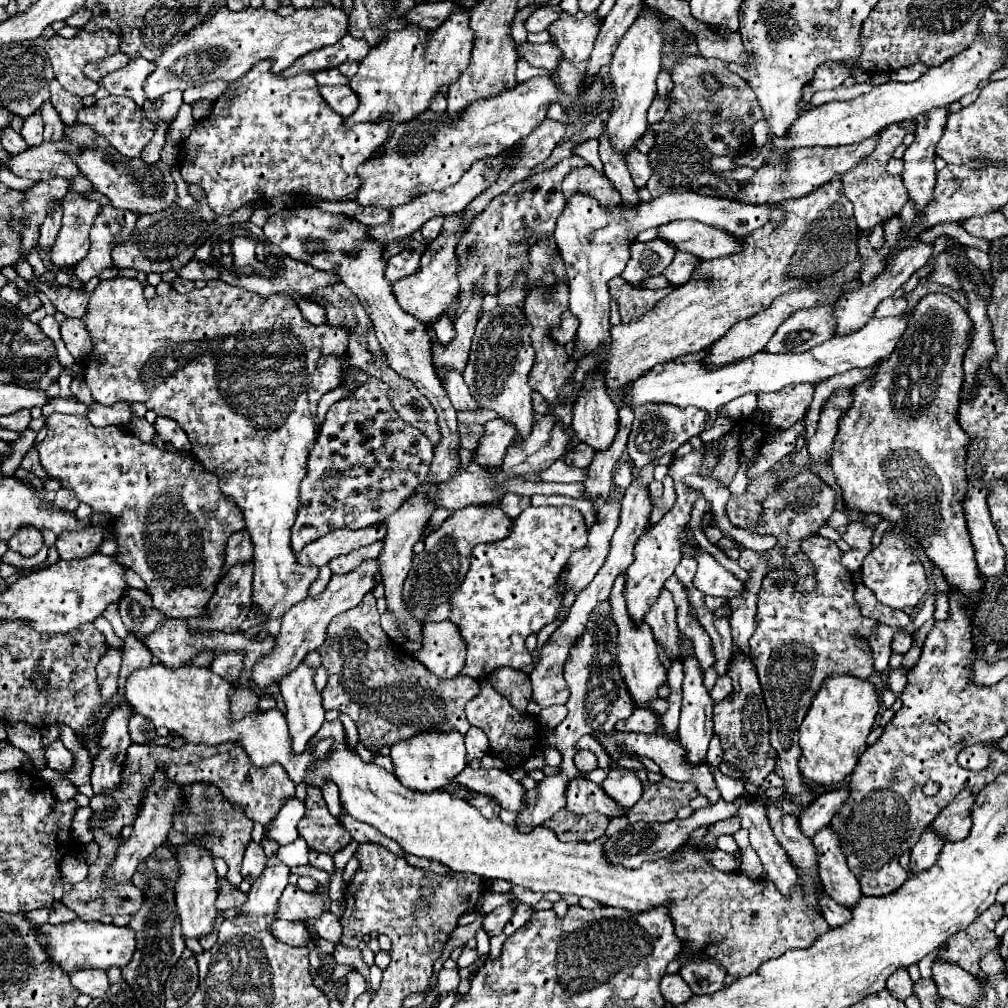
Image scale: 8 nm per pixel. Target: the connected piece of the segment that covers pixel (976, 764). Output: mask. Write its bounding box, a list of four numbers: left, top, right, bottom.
[958,745,990,771]

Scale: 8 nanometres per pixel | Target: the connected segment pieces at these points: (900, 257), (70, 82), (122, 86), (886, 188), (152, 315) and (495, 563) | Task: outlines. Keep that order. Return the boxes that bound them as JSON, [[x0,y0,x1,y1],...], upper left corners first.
[[834,237,934,337],[46,29,122,97],[100,59,156,105],[844,121,914,229],[82,279,350,619],[452,507,588,681]]

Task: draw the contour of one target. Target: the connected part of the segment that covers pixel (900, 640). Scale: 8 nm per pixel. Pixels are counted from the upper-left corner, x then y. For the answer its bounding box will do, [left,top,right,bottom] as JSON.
[892,633,914,653]

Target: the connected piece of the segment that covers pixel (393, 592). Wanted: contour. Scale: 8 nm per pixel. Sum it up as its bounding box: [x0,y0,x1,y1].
[378,497,434,639]

